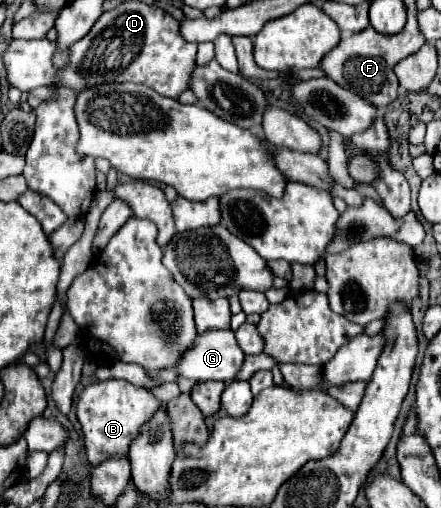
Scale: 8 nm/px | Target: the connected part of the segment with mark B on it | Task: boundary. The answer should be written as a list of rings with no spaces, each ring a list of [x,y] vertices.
[[[122,379],[95,381],[85,386],[76,405],[76,415],[82,425],[84,447],[90,465],[98,467],[110,459],[110,455],[116,455],[116,459],[128,457],[132,441],[138,437],[142,425],[146,425],[158,409],[164,409],[164,405],[150,391],[134,387]]]

